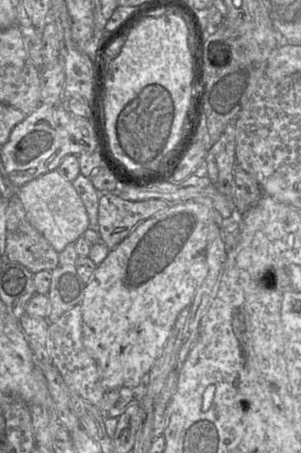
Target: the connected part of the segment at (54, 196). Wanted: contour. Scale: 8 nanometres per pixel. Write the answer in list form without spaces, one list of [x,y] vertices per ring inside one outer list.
[[[55,169],[27,182],[17,189],[29,223],[41,233],[60,253],[69,243],[74,243],[89,227],[86,208],[70,181]]]

